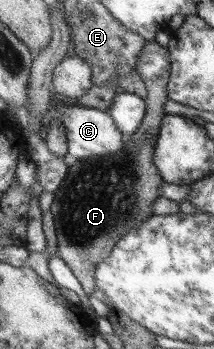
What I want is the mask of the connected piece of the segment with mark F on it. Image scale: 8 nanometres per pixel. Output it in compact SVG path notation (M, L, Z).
M147 41L139 57L138 71L147 86L147 117L139 130L126 139L124 154L114 154L98 160L76 160L68 166L65 177L54 193L51 204L56 227L57 254L78 276L84 292L98 293L94 262L106 258L115 244L132 229L136 229L153 215L152 204L161 196L162 175L155 166L155 147L160 126L167 116L167 86L170 84L170 51L156 41Z

